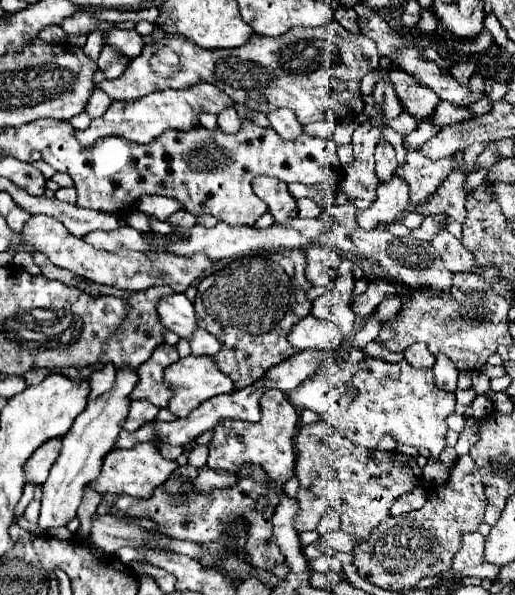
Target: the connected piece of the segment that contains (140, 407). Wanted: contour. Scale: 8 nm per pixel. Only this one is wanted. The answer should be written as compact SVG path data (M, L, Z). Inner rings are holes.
M146 399L132 401L132 403L130 403L128 417L126 417L126 421L124 421L122 427L124 427L126 431L136 431L136 429L140 429L144 423L154 421L154 419L156 419L156 413L158 413L158 407L152 405L150 401L146 401Z

